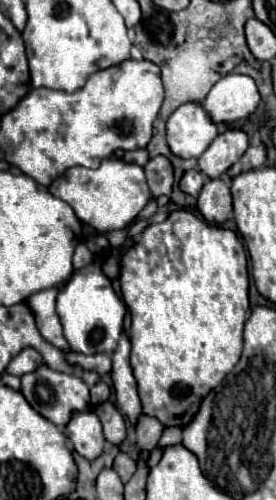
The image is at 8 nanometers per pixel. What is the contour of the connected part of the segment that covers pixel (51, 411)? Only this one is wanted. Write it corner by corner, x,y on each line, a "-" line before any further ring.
41,364
35,372
21,376
21,394
41,416
45,416
57,426
65,426
73,412
89,408
89,386
77,374
63,374
51,370
47,364

